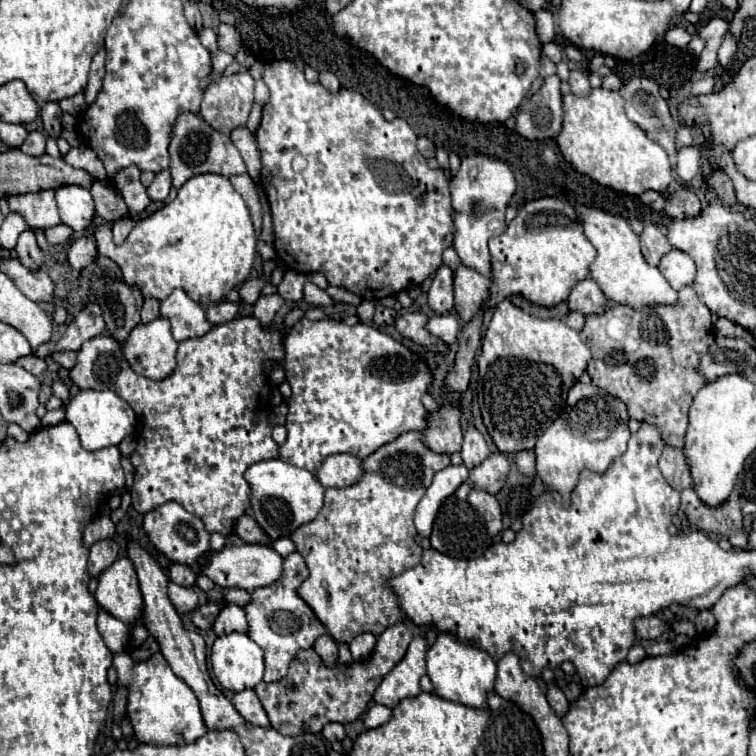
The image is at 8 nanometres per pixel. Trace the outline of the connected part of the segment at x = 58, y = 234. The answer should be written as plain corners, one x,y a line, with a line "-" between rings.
55,225
55,227
49,227
47,231
45,231
45,237
47,237
47,241
49,241
49,245
57,245
57,243
67,243
69,239
71,239
71,235
73,235
73,231
67,227
67,225

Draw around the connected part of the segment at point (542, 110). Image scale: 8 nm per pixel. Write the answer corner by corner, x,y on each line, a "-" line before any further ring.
545,77
543,87
517,113
517,133
525,139
555,139
563,127
561,79

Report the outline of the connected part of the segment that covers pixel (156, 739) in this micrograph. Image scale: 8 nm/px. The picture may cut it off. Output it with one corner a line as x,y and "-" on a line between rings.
119,653
113,657
113,665
117,669
117,683
127,687
127,717
133,725
135,731
135,739
139,743
147,743
147,745
185,745
191,743
199,737
203,737
207,733
207,727
203,725
203,717
201,717
201,709
199,709
199,701
195,697
195,693
191,691
191,687
179,679
171,667
167,665
167,661
163,659
161,653
153,653
149,659
145,661
133,661
131,655
127,653

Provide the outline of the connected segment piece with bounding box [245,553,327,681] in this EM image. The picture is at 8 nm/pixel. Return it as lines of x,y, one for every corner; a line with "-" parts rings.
291,553
285,557
283,577
275,581
275,585
267,585
263,589
255,589
251,605
245,607
249,621
249,637
263,649
265,653
265,681
279,681
287,675
289,663
293,661
299,649
313,647
315,639
325,635
325,625
317,619
313,609
299,597
299,585
309,577
307,565
299,553

